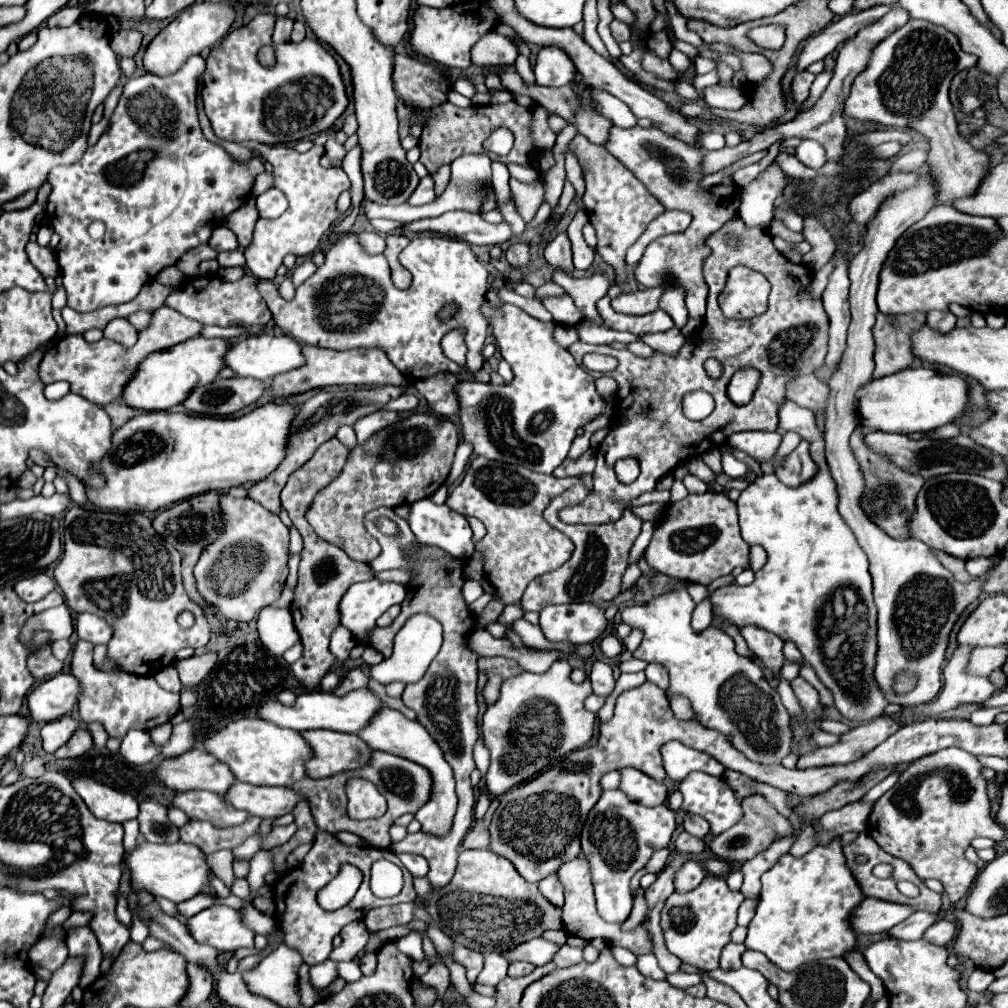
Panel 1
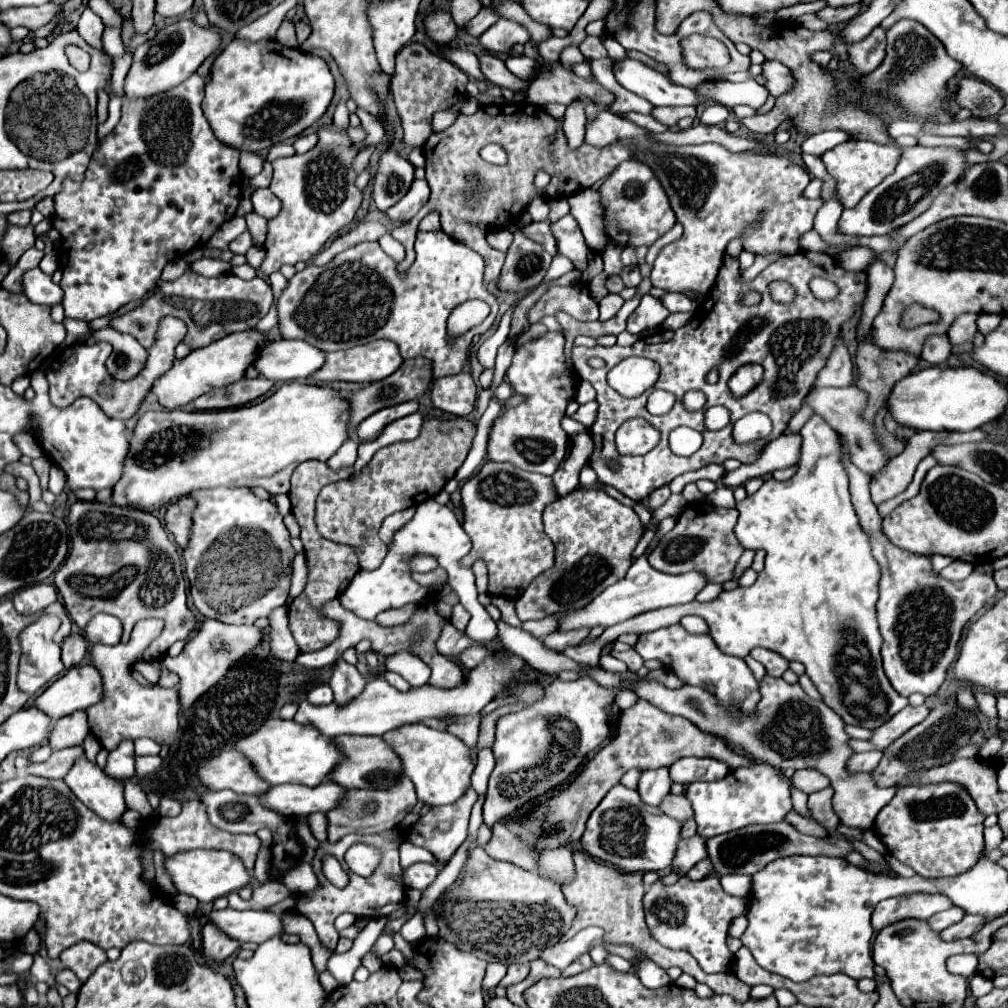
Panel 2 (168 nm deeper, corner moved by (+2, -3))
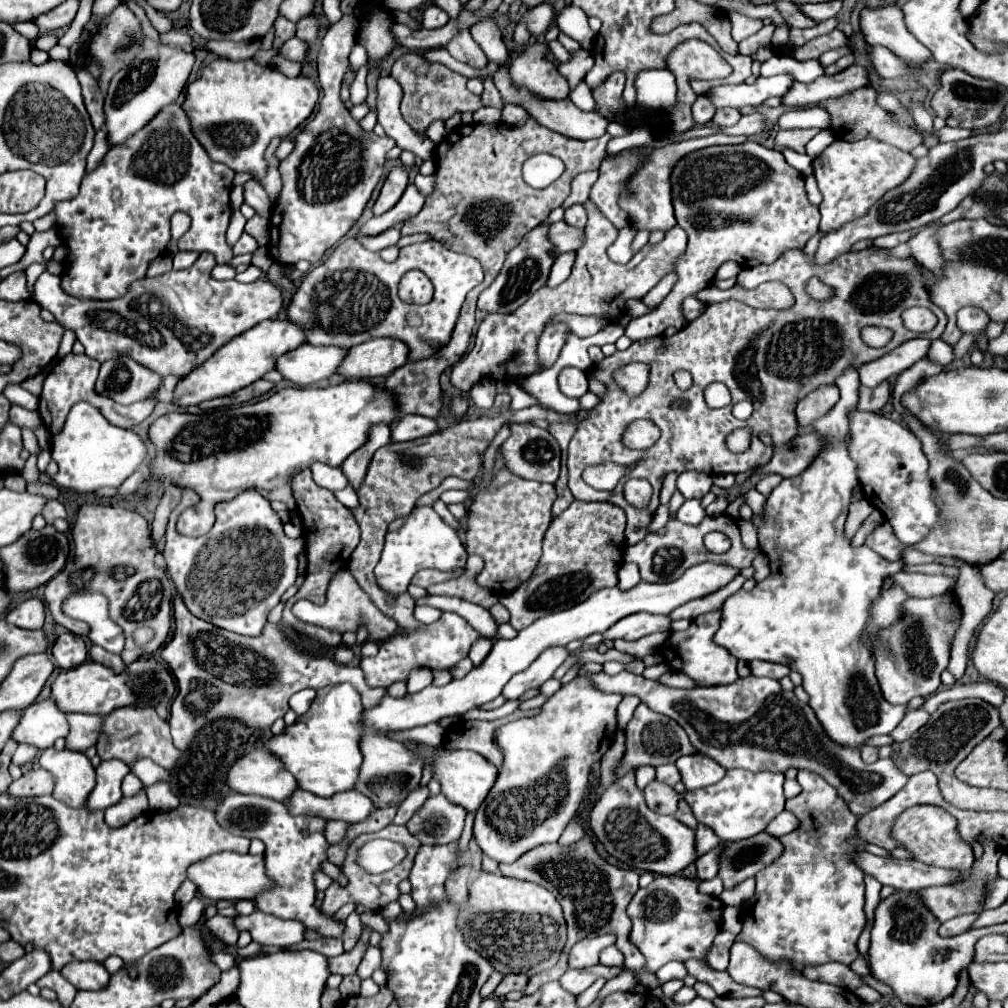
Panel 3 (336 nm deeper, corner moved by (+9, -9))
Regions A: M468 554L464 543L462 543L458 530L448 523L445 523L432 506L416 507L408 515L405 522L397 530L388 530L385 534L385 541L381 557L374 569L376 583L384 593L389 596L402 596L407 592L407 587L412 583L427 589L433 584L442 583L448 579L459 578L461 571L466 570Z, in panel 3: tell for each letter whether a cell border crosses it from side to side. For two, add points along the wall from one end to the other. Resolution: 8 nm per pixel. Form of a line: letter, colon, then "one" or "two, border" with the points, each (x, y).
A: two, border (458, 572), (444, 572), (431, 567), (422, 568), (411, 578), (411, 582)

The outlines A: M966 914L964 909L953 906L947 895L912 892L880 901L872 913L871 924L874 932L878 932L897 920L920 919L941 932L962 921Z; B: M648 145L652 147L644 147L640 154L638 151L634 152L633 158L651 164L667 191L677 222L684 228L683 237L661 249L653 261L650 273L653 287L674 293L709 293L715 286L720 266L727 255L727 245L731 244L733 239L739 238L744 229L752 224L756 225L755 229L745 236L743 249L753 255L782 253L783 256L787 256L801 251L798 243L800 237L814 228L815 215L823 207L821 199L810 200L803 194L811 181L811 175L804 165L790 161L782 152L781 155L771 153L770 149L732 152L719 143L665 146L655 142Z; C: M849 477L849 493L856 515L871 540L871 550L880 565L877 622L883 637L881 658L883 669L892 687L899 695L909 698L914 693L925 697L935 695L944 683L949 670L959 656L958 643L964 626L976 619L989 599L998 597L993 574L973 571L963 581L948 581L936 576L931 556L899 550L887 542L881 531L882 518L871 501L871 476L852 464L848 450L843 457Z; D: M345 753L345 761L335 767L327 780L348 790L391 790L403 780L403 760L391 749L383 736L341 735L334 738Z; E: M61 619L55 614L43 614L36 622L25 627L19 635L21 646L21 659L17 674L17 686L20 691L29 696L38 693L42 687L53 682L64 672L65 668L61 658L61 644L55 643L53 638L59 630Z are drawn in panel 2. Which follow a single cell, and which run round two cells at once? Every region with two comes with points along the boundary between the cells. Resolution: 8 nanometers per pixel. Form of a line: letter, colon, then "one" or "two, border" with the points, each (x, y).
A: two, border (953, 906), (932, 915), (927, 920)
B: one
C: one
D: one
E: one

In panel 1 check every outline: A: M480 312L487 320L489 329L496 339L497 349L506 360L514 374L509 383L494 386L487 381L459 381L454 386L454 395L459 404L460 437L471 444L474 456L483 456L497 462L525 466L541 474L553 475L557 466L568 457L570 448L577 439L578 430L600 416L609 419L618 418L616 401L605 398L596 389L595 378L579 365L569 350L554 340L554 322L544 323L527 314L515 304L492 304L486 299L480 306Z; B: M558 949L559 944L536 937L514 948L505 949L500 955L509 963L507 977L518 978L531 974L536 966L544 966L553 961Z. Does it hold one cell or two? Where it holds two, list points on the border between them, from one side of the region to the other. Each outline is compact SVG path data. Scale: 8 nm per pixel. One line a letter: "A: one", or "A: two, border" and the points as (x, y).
A: one
B: two, border (509, 963), (523, 960), (535, 966)

